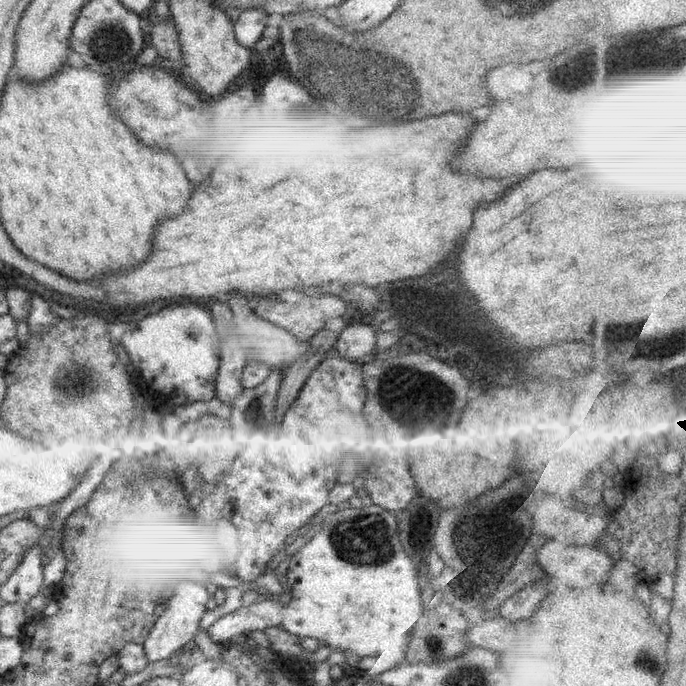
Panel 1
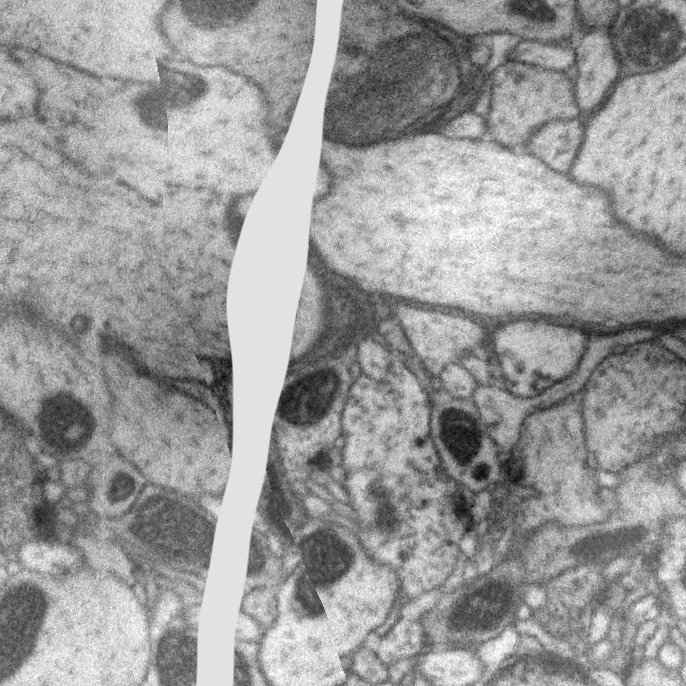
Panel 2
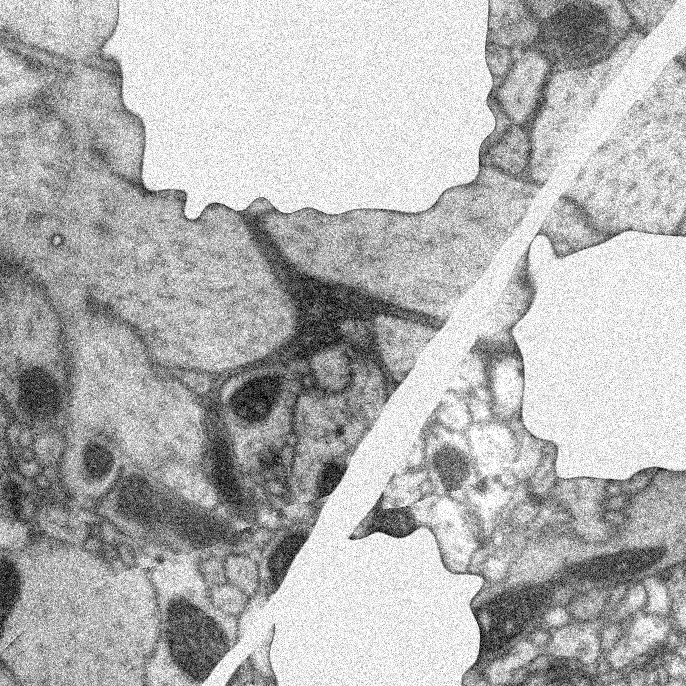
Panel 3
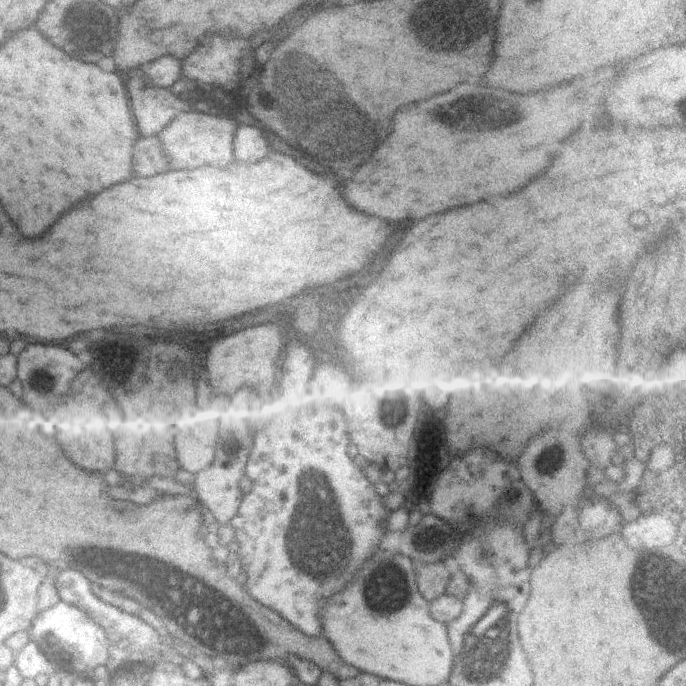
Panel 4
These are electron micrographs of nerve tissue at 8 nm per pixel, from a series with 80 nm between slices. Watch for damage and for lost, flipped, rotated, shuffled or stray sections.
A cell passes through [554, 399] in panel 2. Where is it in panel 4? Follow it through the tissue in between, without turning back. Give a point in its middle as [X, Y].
[194, 443]

